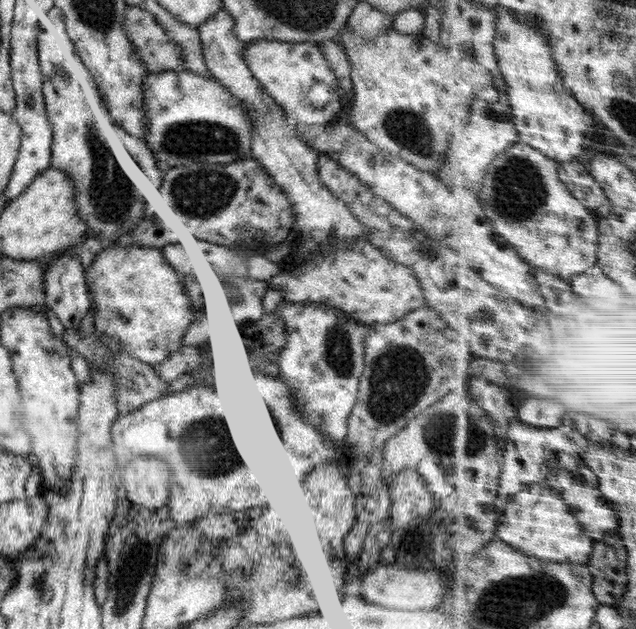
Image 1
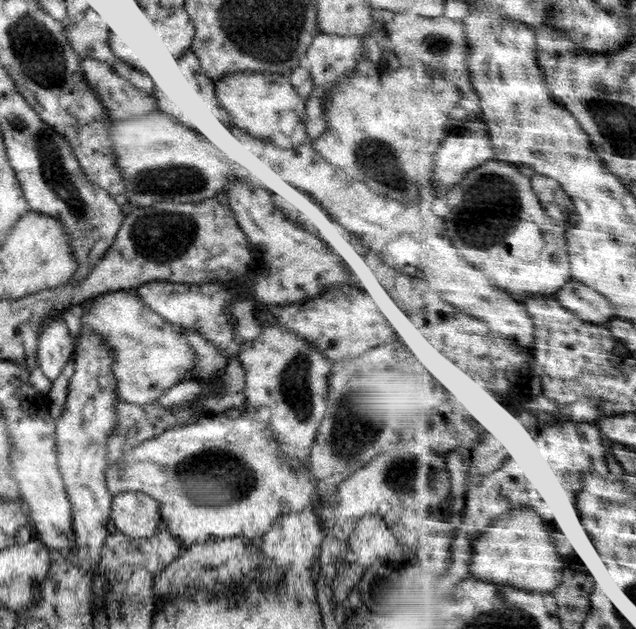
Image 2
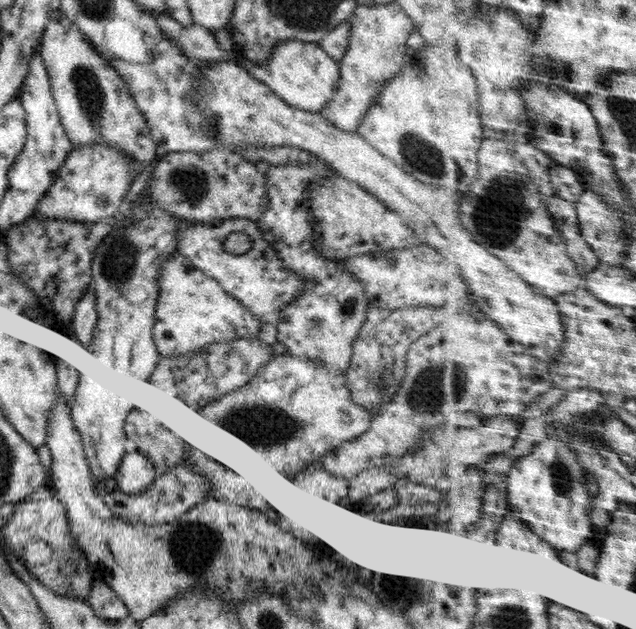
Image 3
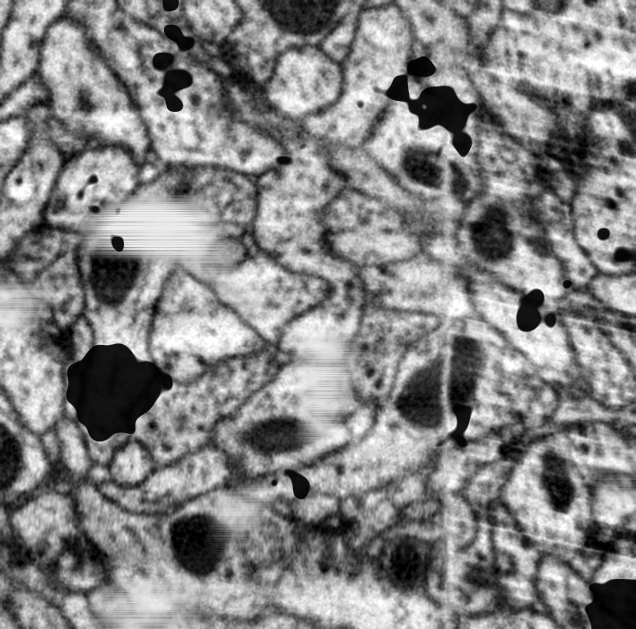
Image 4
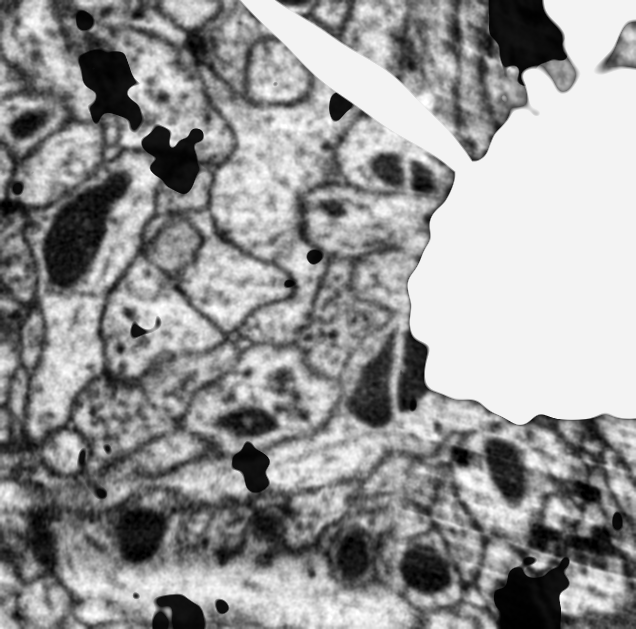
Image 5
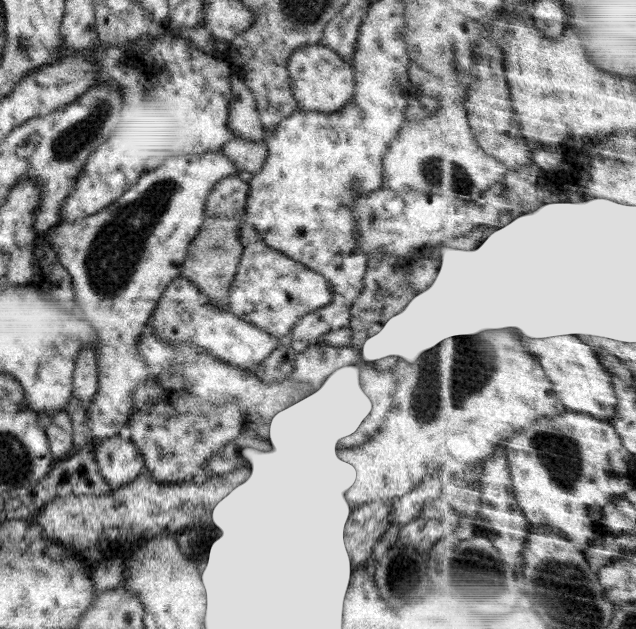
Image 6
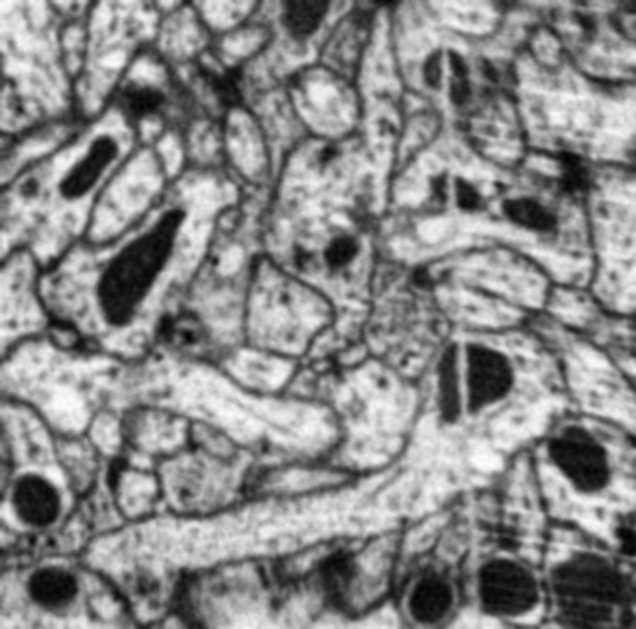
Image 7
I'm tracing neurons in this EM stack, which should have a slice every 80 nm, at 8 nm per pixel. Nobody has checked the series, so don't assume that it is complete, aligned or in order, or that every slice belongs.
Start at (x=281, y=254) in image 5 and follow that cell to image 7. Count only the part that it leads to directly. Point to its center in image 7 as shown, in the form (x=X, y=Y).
(x=319, y=176)

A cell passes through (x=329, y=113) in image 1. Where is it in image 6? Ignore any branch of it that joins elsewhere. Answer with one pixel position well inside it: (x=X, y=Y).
(x=314, y=93)

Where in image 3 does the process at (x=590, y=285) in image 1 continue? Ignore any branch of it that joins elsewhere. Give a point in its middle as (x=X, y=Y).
(x=621, y=289)

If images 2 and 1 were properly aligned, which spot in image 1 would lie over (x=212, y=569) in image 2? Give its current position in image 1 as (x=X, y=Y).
(x=210, y=538)

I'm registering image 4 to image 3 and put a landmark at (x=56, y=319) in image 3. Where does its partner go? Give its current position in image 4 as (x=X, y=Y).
(x=52, y=328)

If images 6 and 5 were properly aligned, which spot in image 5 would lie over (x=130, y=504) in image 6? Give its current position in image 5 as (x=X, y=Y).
(x=70, y=493)

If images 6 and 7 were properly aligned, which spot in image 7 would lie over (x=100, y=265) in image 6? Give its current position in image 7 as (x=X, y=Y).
(x=111, y=301)

